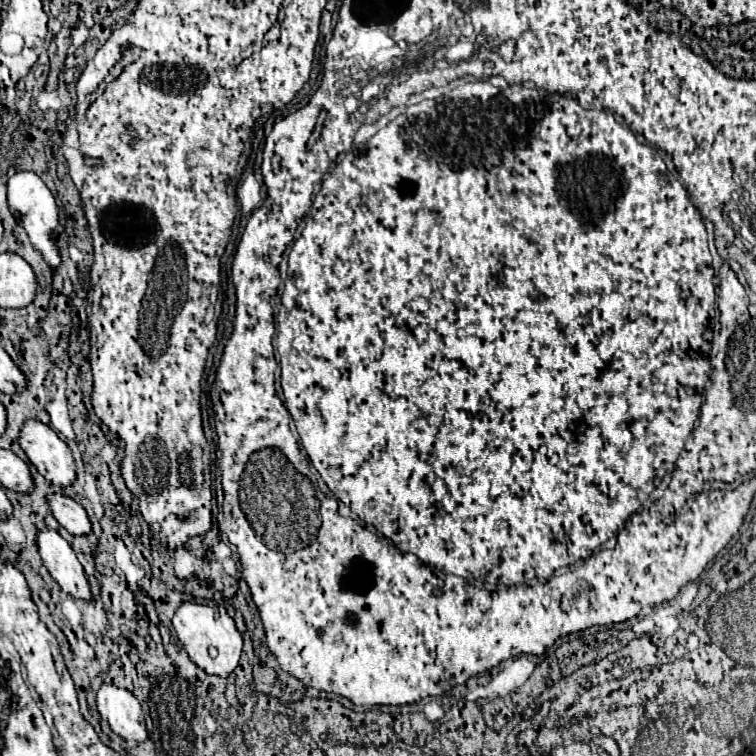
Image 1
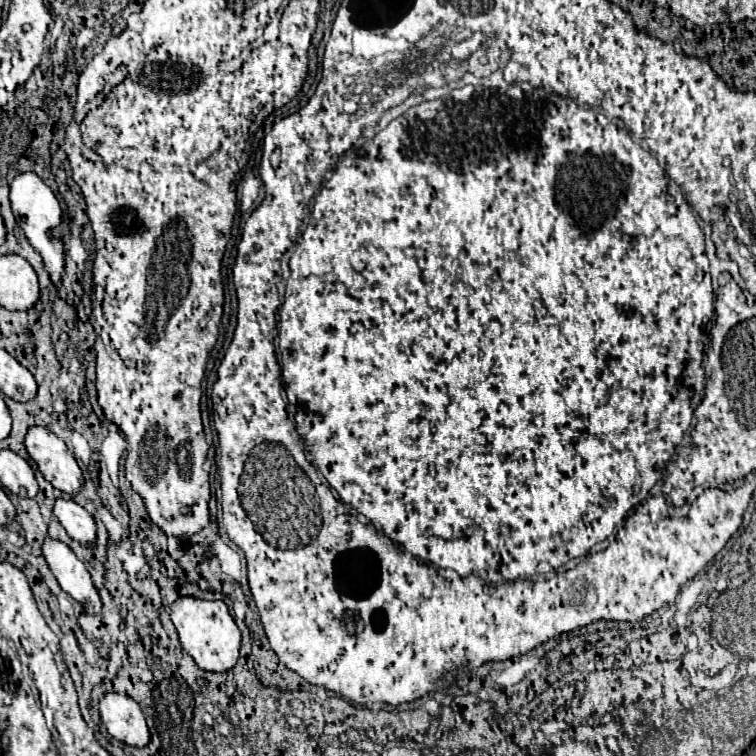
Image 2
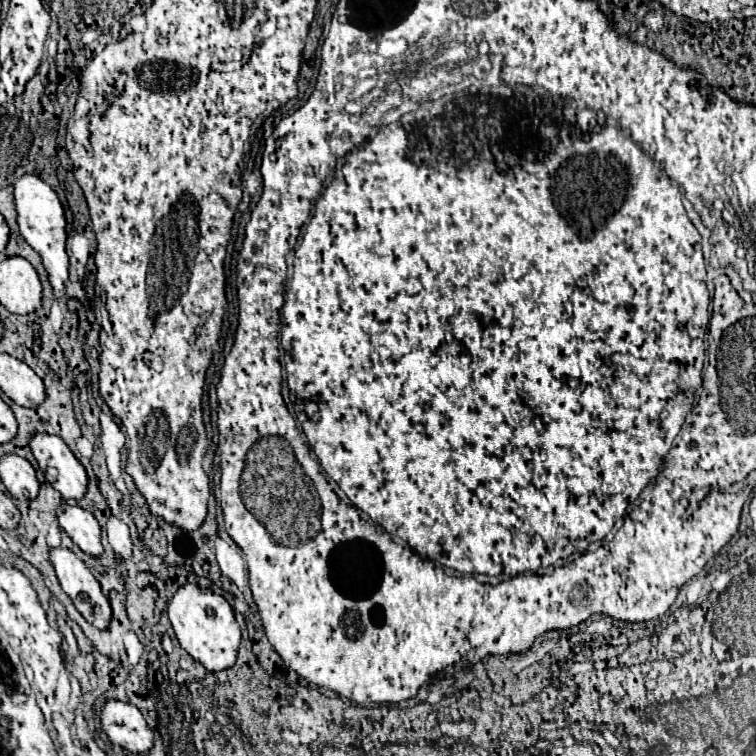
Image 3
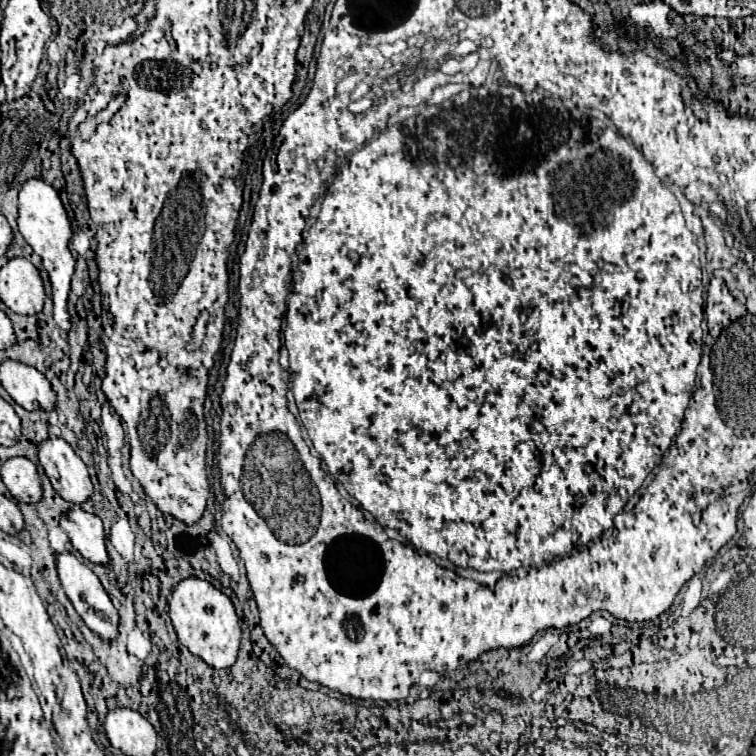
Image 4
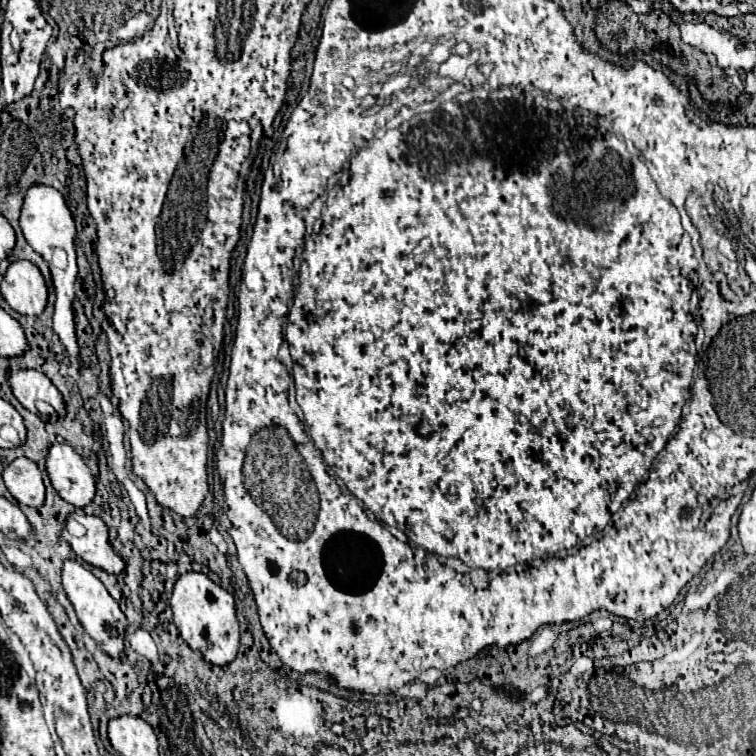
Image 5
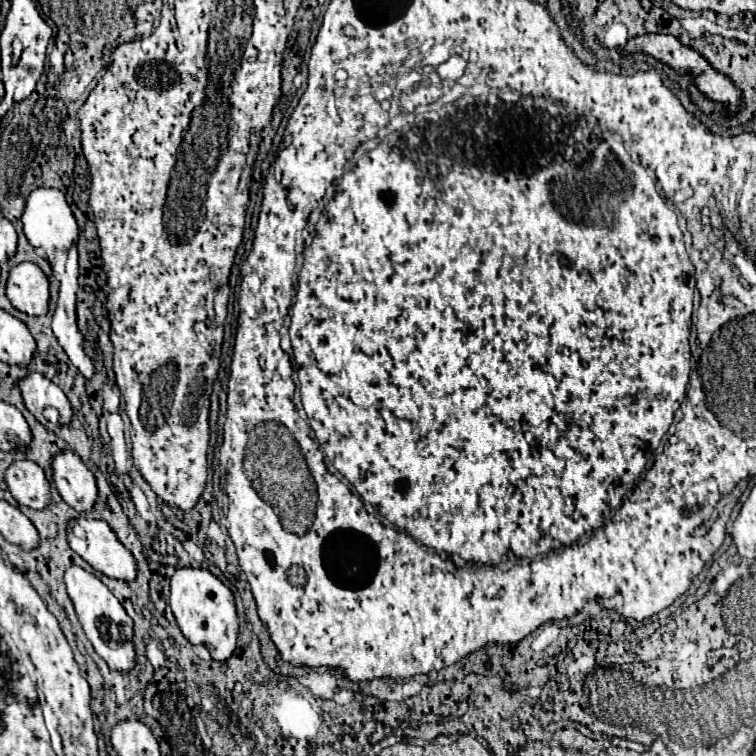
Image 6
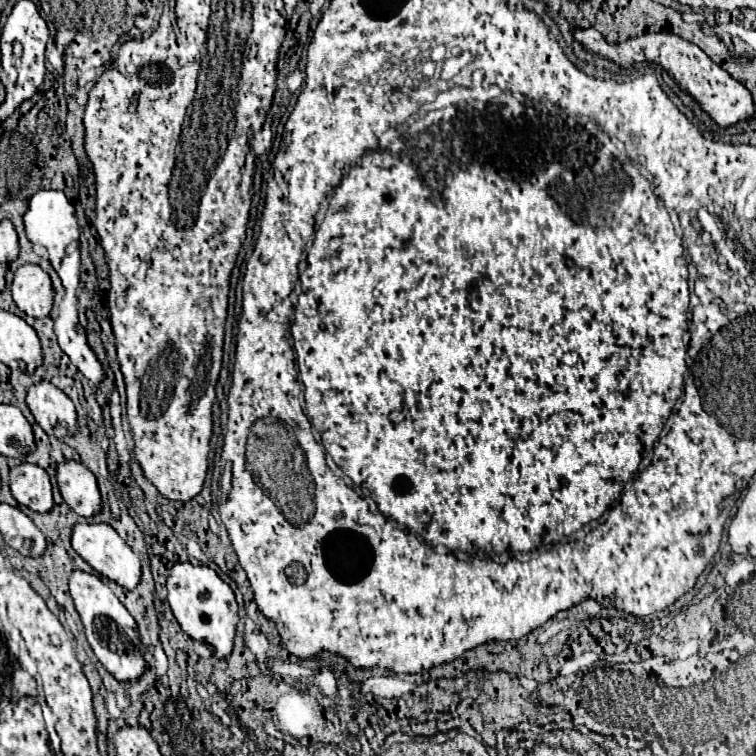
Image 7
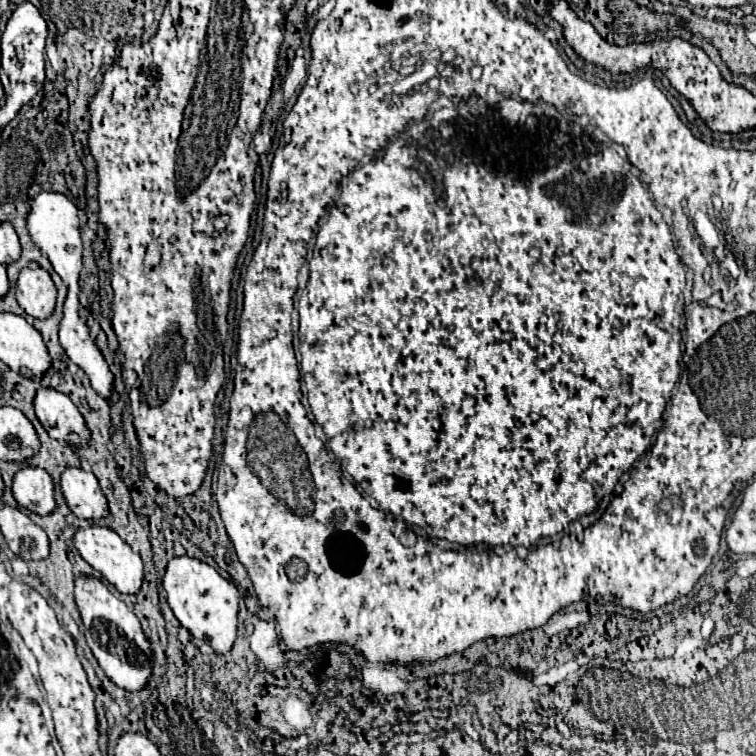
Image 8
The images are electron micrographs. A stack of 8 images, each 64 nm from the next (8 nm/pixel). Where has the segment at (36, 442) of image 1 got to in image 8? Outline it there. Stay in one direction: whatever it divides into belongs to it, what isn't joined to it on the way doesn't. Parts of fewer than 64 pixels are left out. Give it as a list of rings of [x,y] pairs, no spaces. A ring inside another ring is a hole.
[[[66,468],[62,474],[62,492],[68,508],[84,520],[100,520],[108,514],[108,500],[92,472]]]

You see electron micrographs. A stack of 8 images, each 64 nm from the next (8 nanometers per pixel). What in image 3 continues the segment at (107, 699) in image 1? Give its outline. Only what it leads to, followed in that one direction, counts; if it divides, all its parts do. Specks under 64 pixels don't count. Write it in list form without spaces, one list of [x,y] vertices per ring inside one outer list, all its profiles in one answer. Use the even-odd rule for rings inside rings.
[[[110,700],[102,710],[102,728],[112,744],[132,754],[144,754],[154,746],[154,732],[140,710],[128,702]]]

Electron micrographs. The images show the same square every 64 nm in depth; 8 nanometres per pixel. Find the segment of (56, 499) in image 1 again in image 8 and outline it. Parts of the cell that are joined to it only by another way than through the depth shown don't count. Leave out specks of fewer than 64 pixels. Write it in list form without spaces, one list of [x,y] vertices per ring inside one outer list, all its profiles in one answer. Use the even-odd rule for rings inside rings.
[[[90,526],[78,530],[76,538],[76,548],[82,554],[82,558],[98,570],[118,592],[122,594],[136,594],[140,592],[142,580],[144,580],[144,570],[142,570],[142,558],[132,552],[132,548],[110,528],[100,528],[100,526]]]

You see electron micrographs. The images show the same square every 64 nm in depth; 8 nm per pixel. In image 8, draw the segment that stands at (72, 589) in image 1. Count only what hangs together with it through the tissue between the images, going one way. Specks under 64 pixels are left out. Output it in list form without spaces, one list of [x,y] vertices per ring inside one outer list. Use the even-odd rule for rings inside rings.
[[[80,576],[76,580],[76,604],[86,626],[88,646],[94,658],[98,660],[100,668],[106,672],[106,676],[122,690],[128,692],[144,690],[152,676],[154,652],[148,638],[142,632],[136,614],[94,576]]]

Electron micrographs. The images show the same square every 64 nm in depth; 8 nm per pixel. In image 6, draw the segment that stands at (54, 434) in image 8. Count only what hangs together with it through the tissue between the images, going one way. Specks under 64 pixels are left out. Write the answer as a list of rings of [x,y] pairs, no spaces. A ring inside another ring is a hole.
[[[32,372],[28,378],[24,378],[24,380],[18,382],[18,384],[20,384],[20,390],[22,390],[22,398],[24,398],[26,408],[34,414],[34,418],[36,418],[40,424],[46,426],[46,430],[54,432],[54,430],[70,424],[70,420],[72,420],[70,400],[66,398],[66,394],[64,394],[52,380],[48,380],[48,378],[42,376],[42,374]],[[44,408],[56,408],[56,410],[58,410],[58,414],[60,414],[58,424],[60,424],[60,426],[54,426],[54,424],[50,424],[50,422],[44,418],[44,414],[42,414]]]

